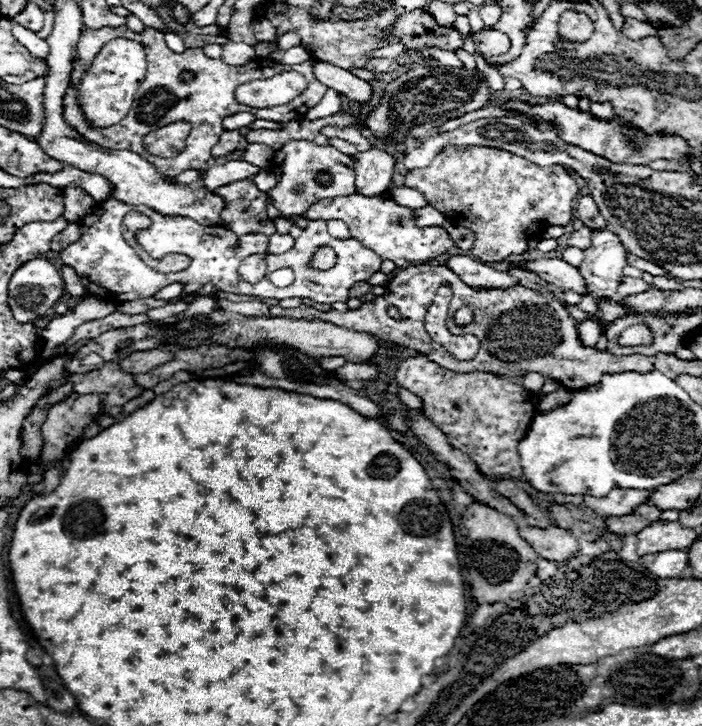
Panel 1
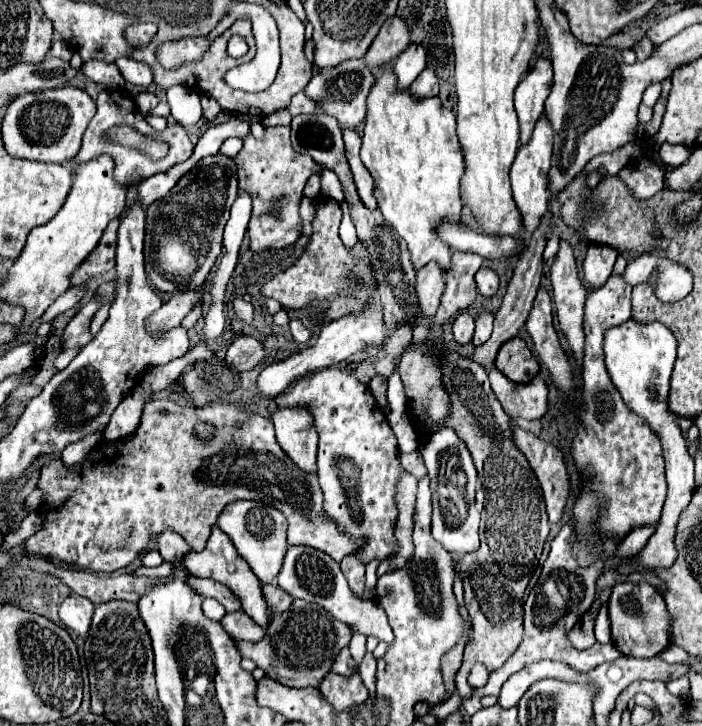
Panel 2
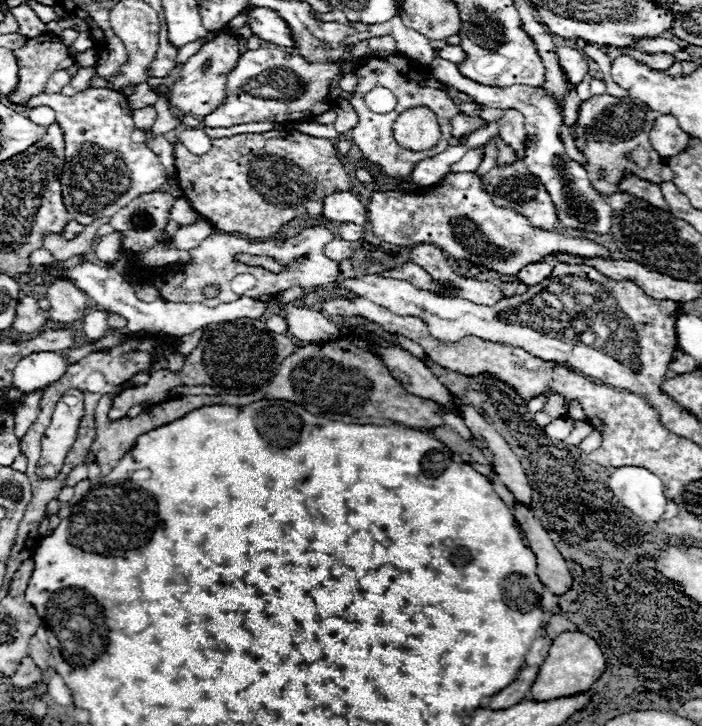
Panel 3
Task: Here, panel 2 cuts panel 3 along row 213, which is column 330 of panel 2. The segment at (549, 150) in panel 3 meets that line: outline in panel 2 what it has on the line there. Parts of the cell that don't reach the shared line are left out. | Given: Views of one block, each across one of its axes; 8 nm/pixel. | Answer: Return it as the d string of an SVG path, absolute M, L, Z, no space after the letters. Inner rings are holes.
M288 546L284 566L282 566L280 574L278 574L278 586L284 588L294 598L302 598L302 600L320 604L334 618L346 622L350 628L354 628L356 632L360 632L364 636L374 634L378 640L388 642L388 646L392 645L394 641L394 634L392 634L392 628L388 624L386 612L376 602L358 600L350 592L350 588L346 584L346 578L340 572L338 562L332 560L326 552L320 552L320 550L308 548L308 546Z

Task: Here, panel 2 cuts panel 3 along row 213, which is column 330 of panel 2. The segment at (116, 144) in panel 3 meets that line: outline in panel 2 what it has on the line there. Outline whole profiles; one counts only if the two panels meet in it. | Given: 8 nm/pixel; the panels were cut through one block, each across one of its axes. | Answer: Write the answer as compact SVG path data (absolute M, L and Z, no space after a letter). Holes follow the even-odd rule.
M344 60L344 64L338 64L336 68L320 70L312 76L308 82L308 88L304 88L304 94L314 100L320 108L320 114L336 116L340 128L356 128L364 116L366 116L366 96L370 92L370 86L374 84L374 76L366 62L360 60Z

